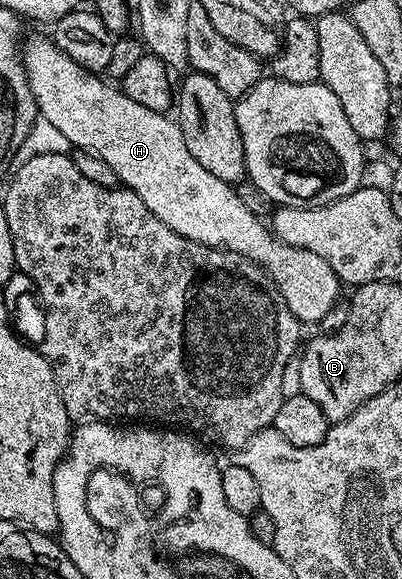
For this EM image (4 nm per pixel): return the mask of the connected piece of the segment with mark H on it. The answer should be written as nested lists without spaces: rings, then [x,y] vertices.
[[[49,37],[32,39],[21,47],[20,53],[39,115],[68,136],[71,147],[92,152],[104,164],[112,164],[119,183],[136,192],[148,212],[164,220],[172,232],[202,246],[242,254],[261,266],[299,323],[318,324],[339,305],[340,280],[328,260],[275,238],[273,229],[248,210],[231,183],[216,180],[188,152],[188,144],[184,144],[184,136],[173,117],[136,104],[117,85],[95,71],[85,70],[72,56],[60,52]]]

